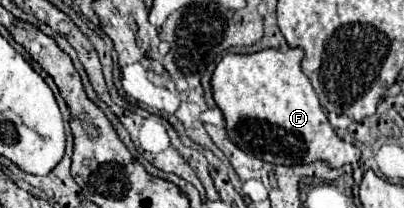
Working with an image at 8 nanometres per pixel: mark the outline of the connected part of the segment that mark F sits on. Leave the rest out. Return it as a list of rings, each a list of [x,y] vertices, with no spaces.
[[[263,49],[251,55],[225,55],[211,77],[213,99],[223,111],[229,139],[245,153],[273,165],[325,161],[331,169],[353,165],[361,151],[337,137],[319,97],[301,71],[301,49]]]

